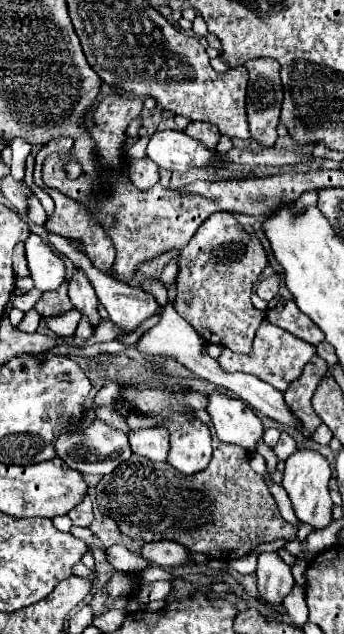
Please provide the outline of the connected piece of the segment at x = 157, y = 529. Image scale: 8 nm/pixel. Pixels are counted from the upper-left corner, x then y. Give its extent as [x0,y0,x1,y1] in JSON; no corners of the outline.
[95,443,299,559]

